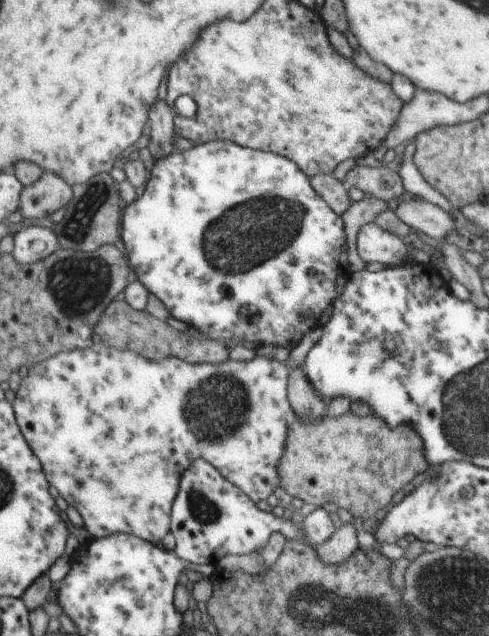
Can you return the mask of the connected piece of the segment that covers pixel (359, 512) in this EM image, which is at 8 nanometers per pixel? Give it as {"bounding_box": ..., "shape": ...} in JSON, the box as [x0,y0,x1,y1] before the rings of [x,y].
{"bounding_box":[279,412,426,523],"shape":[[[346,412],[342,416],[326,414],[317,421],[303,421],[294,417],[288,425],[288,450],[283,450],[284,458],[280,458],[279,487],[292,498],[298,498],[305,504],[322,507],[332,502],[349,511],[352,517],[360,518],[365,523],[371,522],[374,512],[386,504],[390,504],[392,496],[402,490],[414,476],[418,476],[426,468],[423,440],[418,431],[408,423],[400,426],[386,426],[388,422],[368,414],[356,416]]]}

